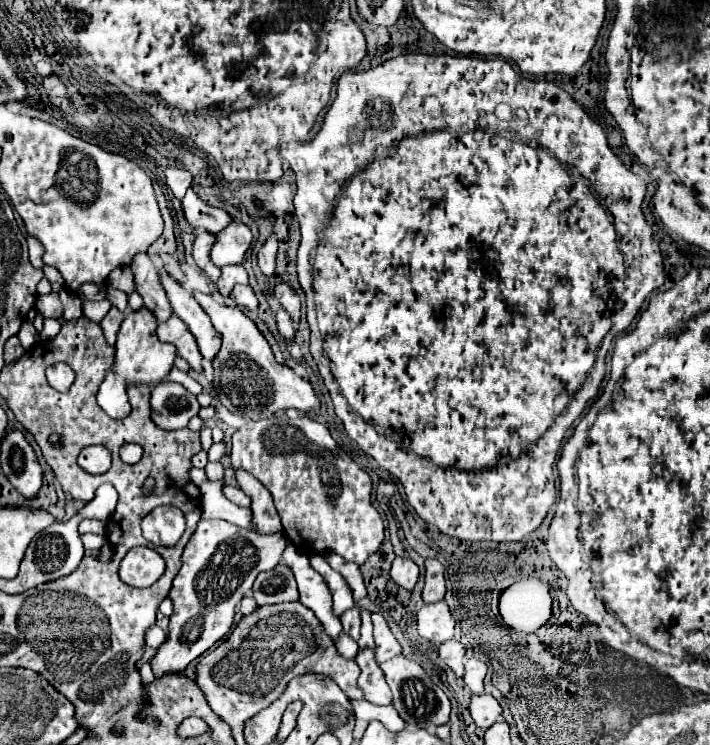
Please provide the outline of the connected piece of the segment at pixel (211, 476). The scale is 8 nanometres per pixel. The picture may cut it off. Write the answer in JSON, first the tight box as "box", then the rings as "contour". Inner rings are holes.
{"box":[205,462,224,481],"contour":[[[208,462],[205,467],[206,475],[210,481],[220,480],[224,476],[224,467],[220,462]]]}

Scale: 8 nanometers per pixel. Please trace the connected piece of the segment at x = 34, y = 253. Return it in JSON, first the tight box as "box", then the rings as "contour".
{"box":[26,235,44,269],"contour":[[[26,235],[26,239],[28,239],[28,247],[30,247],[30,263],[32,263],[36,269],[42,269],[42,267],[44,267],[44,261],[42,261],[44,247],[40,247],[32,235]]]}

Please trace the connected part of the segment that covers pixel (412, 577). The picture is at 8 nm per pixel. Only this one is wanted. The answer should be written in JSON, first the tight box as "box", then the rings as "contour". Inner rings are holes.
{"box":[390,557,418,591],"contour":[[[396,557],[392,561],[392,569],[390,569],[390,577],[394,579],[394,583],[398,583],[400,587],[412,591],[416,581],[418,581],[418,565],[408,559],[408,557]]]}

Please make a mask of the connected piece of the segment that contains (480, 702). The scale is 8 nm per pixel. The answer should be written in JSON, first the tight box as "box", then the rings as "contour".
{"box":[470,693,502,729],"contour":[[[486,693],[484,695],[472,695],[470,715],[478,727],[488,729],[490,725],[494,725],[500,719],[502,707],[498,705],[498,701],[492,695],[486,695]]]}

